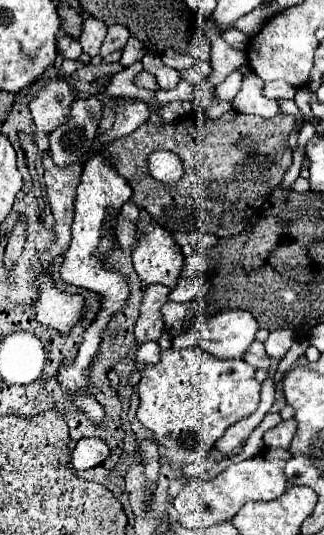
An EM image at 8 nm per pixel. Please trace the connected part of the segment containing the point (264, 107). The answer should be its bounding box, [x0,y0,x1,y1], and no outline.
[232,72,280,118]

